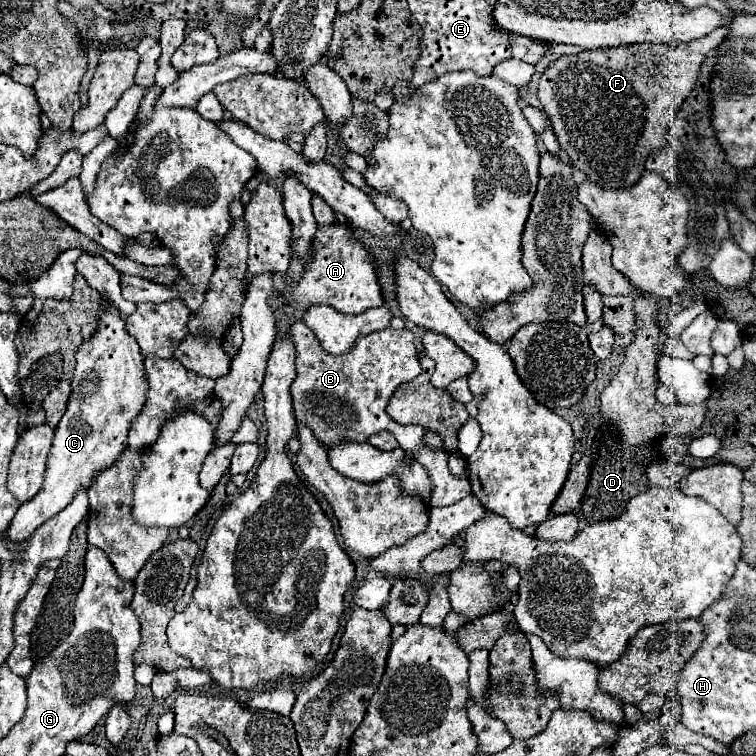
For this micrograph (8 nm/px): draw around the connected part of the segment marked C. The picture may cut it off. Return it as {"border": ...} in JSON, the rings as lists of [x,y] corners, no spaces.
{"border":[[[104,299],[94,335],[76,351],[72,393],[66,413],[54,431],[44,485],[32,501],[22,503],[20,511],[12,519],[8,529],[8,537],[12,541],[28,539],[34,529],[70,505],[76,491],[90,489],[100,471],[116,465],[118,457],[128,447],[128,429],[146,405],[146,391],[148,377],[144,373],[140,347],[126,331],[126,323],[118,307],[110,299]]]}

